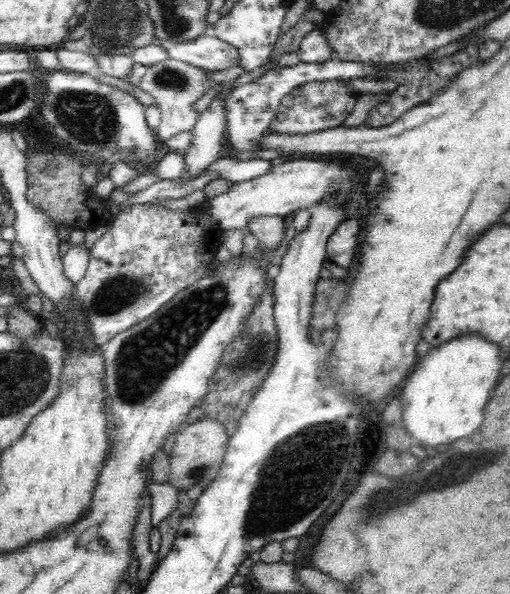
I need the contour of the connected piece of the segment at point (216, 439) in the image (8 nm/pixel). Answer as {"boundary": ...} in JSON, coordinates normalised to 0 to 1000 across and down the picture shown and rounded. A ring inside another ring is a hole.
{"boundary":[[[402,704],[394,709],[369,714],[343,734],[333,776],[333,808],[341,822],[351,827],[388,820],[394,828],[424,805],[433,790],[433,776],[439,771],[449,741],[439,715],[429,707]]]}

